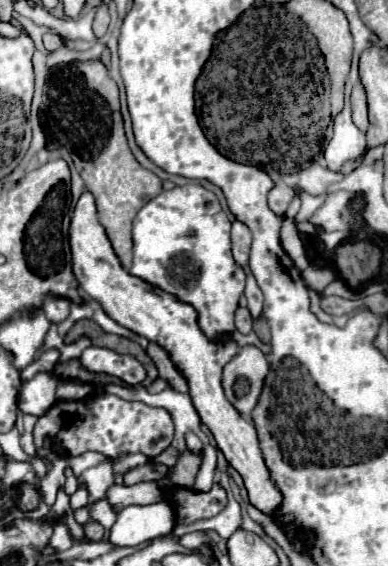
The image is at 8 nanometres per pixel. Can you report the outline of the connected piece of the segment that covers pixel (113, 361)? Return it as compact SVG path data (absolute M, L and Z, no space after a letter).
M90 346L82 356L82 366L88 372L104 372L110 376L118 376L130 386L142 384L142 380L146 378L144 366L134 356L124 356L124 354L112 352L110 348Z

